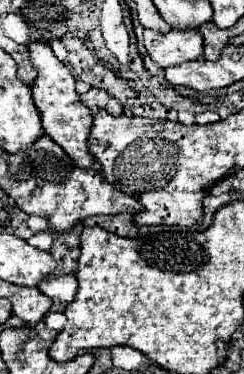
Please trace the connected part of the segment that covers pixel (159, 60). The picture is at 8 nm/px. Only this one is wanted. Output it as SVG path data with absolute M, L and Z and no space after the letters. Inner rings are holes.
M145 29L143 37L151 59L163 69L203 55L203 39L197 29L171 29L169 33Z

